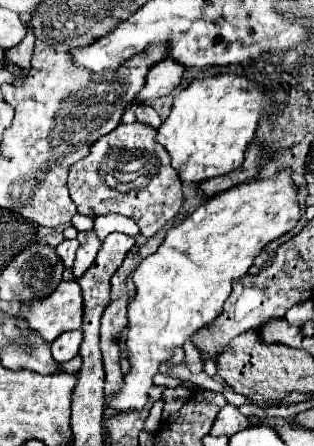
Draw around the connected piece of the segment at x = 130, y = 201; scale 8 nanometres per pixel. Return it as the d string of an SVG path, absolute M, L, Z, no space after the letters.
M134 121L130 125L120 123L114 131L100 137L96 143L92 143L88 155L70 167L68 181L66 181L70 197L72 197L78 213L88 215L92 219L96 219L100 215L110 215L110 213L126 215L138 223L140 235L144 235L144 237L152 237L160 229L164 229L164 225L170 223L180 213L182 203L184 203L184 191L182 191L180 175L172 167L168 151L156 141L156 135L158 135L156 127Z

